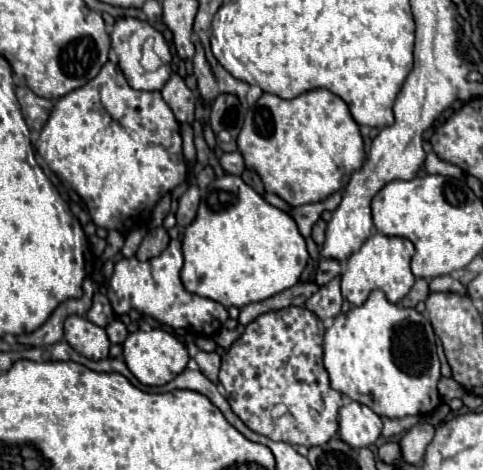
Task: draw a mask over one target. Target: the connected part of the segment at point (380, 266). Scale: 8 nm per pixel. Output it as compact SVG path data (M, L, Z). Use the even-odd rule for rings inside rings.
M382 233L372 235L358 251L346 259L346 269L342 273L342 295L352 305L362 305L374 289L382 289L390 303L398 303L416 281L410 271L412 255L414 245L404 237L388 237Z

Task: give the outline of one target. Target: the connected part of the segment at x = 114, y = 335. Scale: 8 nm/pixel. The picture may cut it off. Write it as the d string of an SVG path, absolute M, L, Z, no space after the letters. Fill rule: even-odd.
M114 319L114 323L110 323L106 327L106 333L108 333L112 343L122 343L128 337L128 331L126 331L126 327L124 327L124 323L120 319Z

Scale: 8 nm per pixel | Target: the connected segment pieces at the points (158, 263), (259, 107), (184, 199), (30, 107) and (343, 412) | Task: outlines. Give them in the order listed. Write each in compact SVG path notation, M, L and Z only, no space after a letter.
M172 239L166 251L150 261L142 263L136 257L120 259L114 265L114 275L110 277L110 289L108 289L108 299L112 303L114 313L122 315L122 313L128 313L130 309L136 309L174 329L188 329L188 331L194 331L198 335L208 335L208 337L218 333L228 319L226 307L212 299L192 295L190 291L186 291L180 279L182 265L184 265L182 243L178 239Z
M312 89L294 99L264 93L246 115L238 149L246 167L260 175L266 193L282 197L292 207L316 203L340 191L364 163L360 127L346 103L328 89Z
M192 185L182 197L180 197L180 203L178 203L178 211L176 211L176 221L180 227L188 227L194 217L196 217L196 211L198 211L198 203L200 203L200 191L196 185Z
M18 87L16 97L18 97L18 103L22 107L22 115L28 123L28 127L34 131L40 131L44 127L46 119L50 117L52 101L34 95L28 87Z
M348 401L346 405L340 407L338 423L340 423L340 439L344 443L350 443L350 447L358 449L372 445L382 433L380 415L376 415L370 407L358 401Z

